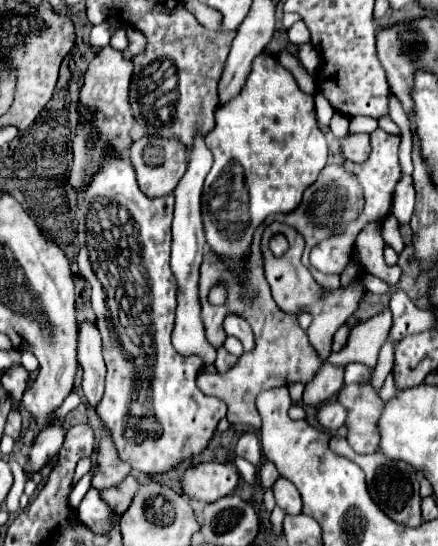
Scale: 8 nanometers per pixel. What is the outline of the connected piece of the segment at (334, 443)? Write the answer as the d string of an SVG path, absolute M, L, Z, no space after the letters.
M332 439L330 441L330 449L336 455L348 457L350 461L354 461L364 473L366 473L366 485L368 485L368 493L372 497L372 501L396 523L400 525L408 525L408 527L418 527L422 523L420 519L420 493L418 493L418 471L412 469L408 463L404 461L392 461L390 457L384 457L384 453L372 453L372 455L364 455L360 457L358 453L354 453L348 445L346 439Z

